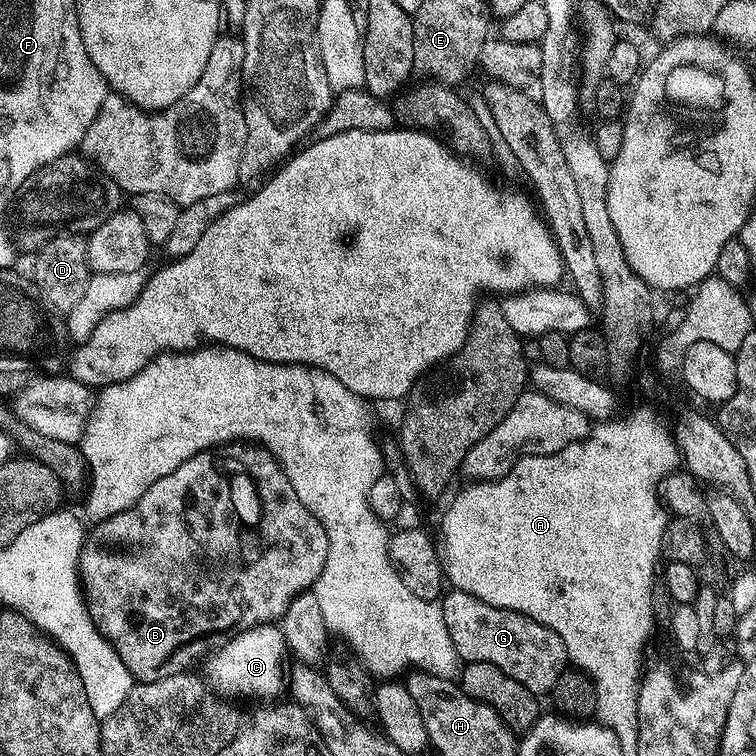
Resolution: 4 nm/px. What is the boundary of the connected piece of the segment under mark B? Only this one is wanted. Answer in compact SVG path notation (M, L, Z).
M229 442L207 452L200 452L194 458L182 462L178 470L166 474L166 478L158 478L158 482L154 482L154 486L150 486L150 490L146 490L146 494L142 494L142 498L138 498L134 506L122 510L122 514L114 514L93 523L87 529L80 551L78 573L80 590L94 626L114 646L118 658L132 675L133 681L149 684L179 672L188 672L189 665L198 656L203 657L209 650L217 647L215 632L228 632L224 634L234 637L239 632L257 628L260 624L279 621L286 606L290 606L296 596L301 596L315 585L318 574L322 574L322 566L326 566L327 553L328 539L322 522L318 522L318 518L314 518L314 514L310 514L310 510L302 506L302 498L294 494L294 486L290 486L290 478L286 478L280 463L255 443Z

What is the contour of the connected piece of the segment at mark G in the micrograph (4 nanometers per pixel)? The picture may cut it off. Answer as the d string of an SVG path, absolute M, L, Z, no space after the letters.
M455 590L445 591L439 605L442 618L446 618L450 642L454 642L454 650L461 661L469 664L494 662L498 670L506 670L510 678L522 682L526 690L537 694L551 693L558 678L569 667L568 651L560 635L550 630L550 626L534 622L534 618L514 610L490 606L474 598L474 594Z

